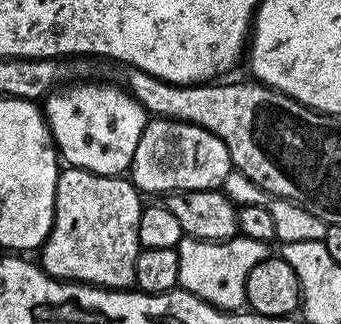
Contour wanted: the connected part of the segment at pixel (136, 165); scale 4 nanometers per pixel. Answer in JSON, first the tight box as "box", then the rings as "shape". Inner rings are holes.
{"box":[128,118,234,194],"shape":[[[153,118],[148,121],[139,138],[139,146],[135,146],[135,158],[129,165],[128,175],[131,177],[137,191],[142,194],[148,192],[190,192],[191,190],[220,189],[225,183],[227,174],[234,171],[233,163],[229,157],[227,146],[211,130],[203,130],[198,124],[188,124],[182,120],[166,120]]]}

